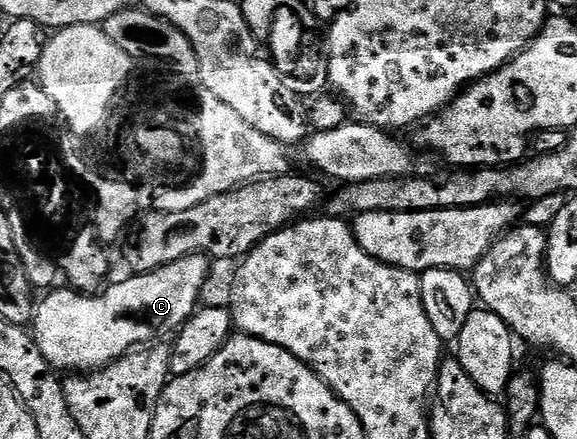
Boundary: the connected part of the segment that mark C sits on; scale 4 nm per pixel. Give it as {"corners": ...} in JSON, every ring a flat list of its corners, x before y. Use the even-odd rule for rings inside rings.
{"corners":[[185,255,154,271,130,274,130,279,125,279,122,283,110,282,100,293,82,293,72,289,50,290,46,294,50,295,42,303,40,300,36,304,31,334,43,357,47,357,49,364,58,372,88,373,106,367,134,349,144,348,154,341,164,340,161,339,164,335,172,336,180,331,181,326,198,310,197,298,209,279,209,266,210,260,204,255]]}

